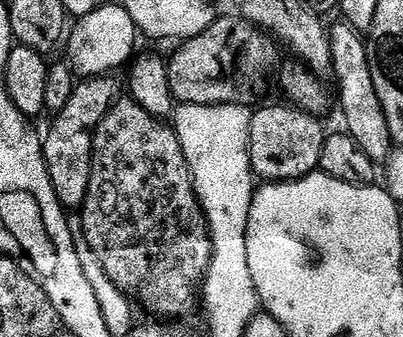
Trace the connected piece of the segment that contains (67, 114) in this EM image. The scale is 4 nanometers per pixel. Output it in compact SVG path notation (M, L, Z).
M119 75L90 76L77 83L74 94L70 94L70 102L55 113L52 125L48 128L48 137L43 137L44 161L52 178L52 185L58 194L60 203L65 209L79 209L83 205L86 194L90 190L90 174L92 173L92 147L96 137L96 127L106 118L106 114L116 105L122 96L122 80Z

